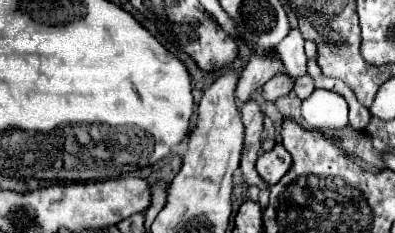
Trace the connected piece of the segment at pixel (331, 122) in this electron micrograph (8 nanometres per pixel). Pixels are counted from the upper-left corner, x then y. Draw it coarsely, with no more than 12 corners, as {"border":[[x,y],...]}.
{"border":[[316,89],[302,117],[312,129],[348,127],[348,105],[338,93]]}

